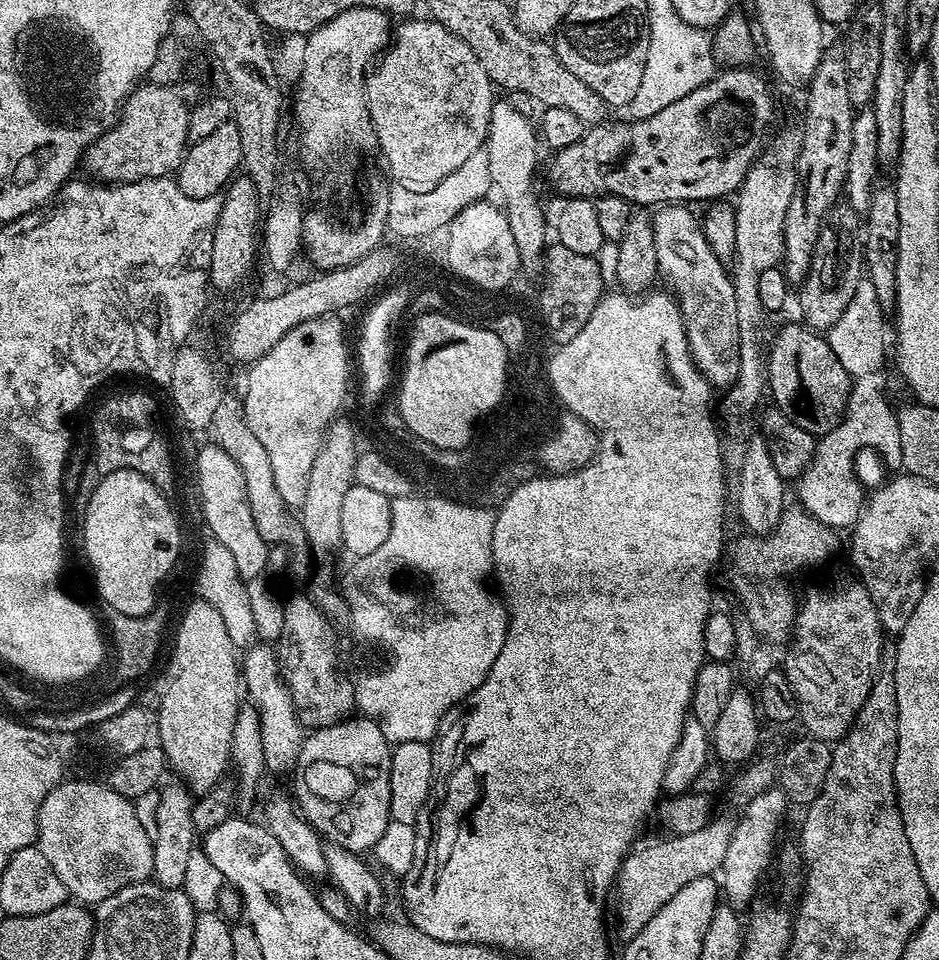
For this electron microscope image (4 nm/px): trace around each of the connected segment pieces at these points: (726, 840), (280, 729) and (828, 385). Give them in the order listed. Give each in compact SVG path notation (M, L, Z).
M716 818L702 830L694 830L694 834L664 838L668 840L660 840L657 844L648 844L645 848L637 847L629 851L620 865L614 885L616 932L621 936L621 941L627 942L639 934L650 918L653 918L654 914L688 882L719 873L726 858L726 850L730 847L735 825L735 819Z
M260 644L264 646L254 646L252 647L246 654L246 656L242 658L241 661L241 677L242 677L242 684L245 688L247 697L249 698L249 701L254 705L254 707L259 712L259 718L261 718L261 738L262 738L262 744L263 744L263 758L264 758L264 765L265 769L271 773L272 772L286 772L288 773L290 771L293 771L296 767L297 758L300 756L301 752L301 746L303 744L303 737L304 737L304 728L303 725L300 723L300 720L297 718L297 712L296 707L293 704L293 698L292 695L289 692L288 685L285 683L283 675L282 675L282 669L280 667L279 659L276 657L275 651L272 649L272 651L266 647L269 645L266 644Z
M797 322L786 325L772 340L772 350L770 348L766 354L766 388L770 396L776 399L773 400L775 407L779 408L786 418L790 418L790 422L802 426L802 430L819 438L828 431L834 430L844 419L852 378L842 368L827 339L807 324Z

